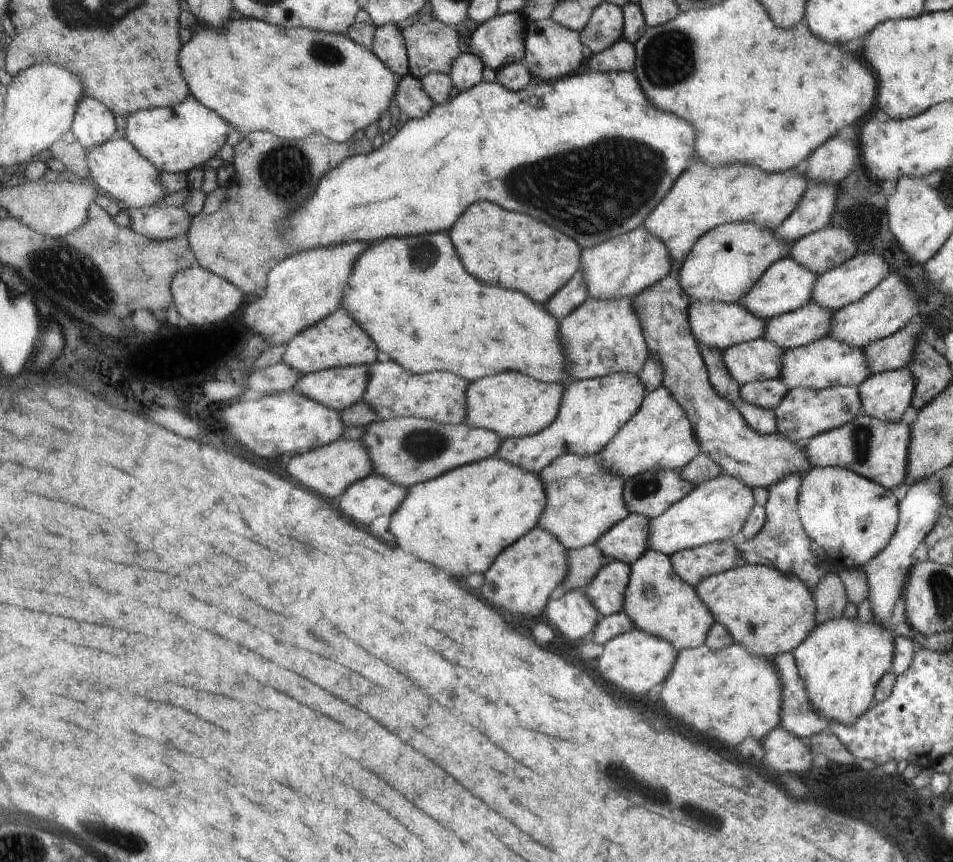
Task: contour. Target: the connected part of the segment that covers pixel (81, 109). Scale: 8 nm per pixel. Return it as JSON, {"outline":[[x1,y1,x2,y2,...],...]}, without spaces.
{"outline":[[84,95,75,110,72,132,86,149,116,136,115,115,106,104]]}

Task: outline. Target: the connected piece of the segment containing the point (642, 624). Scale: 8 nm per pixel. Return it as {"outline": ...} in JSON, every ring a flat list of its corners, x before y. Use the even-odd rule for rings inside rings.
{"outline":[[651,549,643,556,640,556,635,564,631,565,631,570,630,583,628,584,626,600,624,601,624,611,633,620,635,629,669,640,678,651,703,646,710,627,715,624,714,617,703,606,703,599,699,598,696,587,687,584,687,582,679,578,679,574,675,572,672,564,671,556]]}

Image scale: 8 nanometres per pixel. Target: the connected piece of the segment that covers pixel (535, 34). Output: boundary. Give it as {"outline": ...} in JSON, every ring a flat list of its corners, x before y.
{"outline":[[552,19,527,21,526,59,523,61,535,81,551,82,577,73,587,59,583,54,581,33,570,30]]}

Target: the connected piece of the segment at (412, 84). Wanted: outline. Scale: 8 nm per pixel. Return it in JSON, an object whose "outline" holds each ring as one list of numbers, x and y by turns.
{"outline":[[411,74,401,78,395,98,398,108,409,119,425,118,436,105,433,98,423,90,422,80]]}

